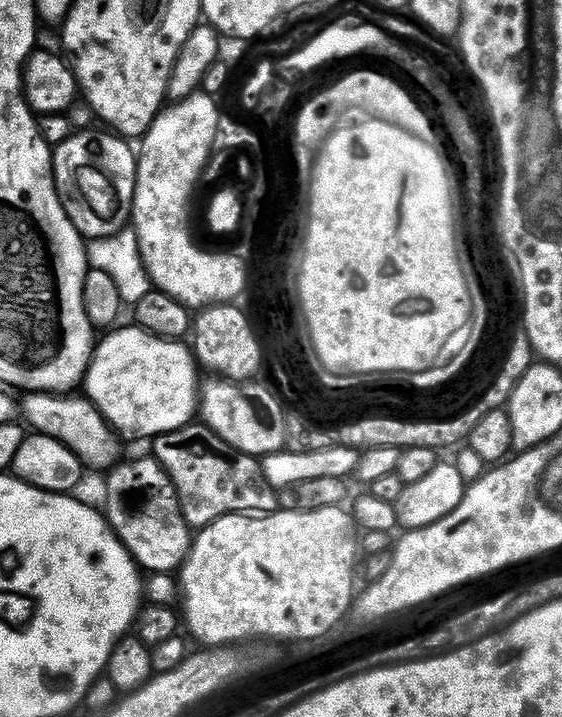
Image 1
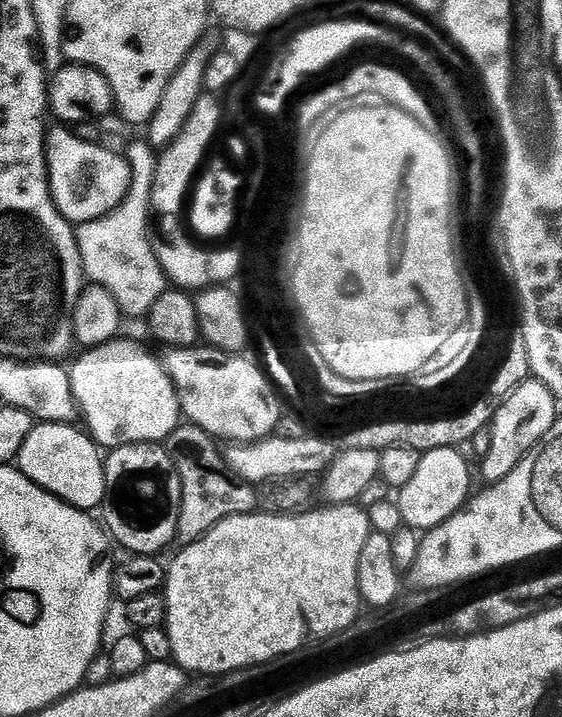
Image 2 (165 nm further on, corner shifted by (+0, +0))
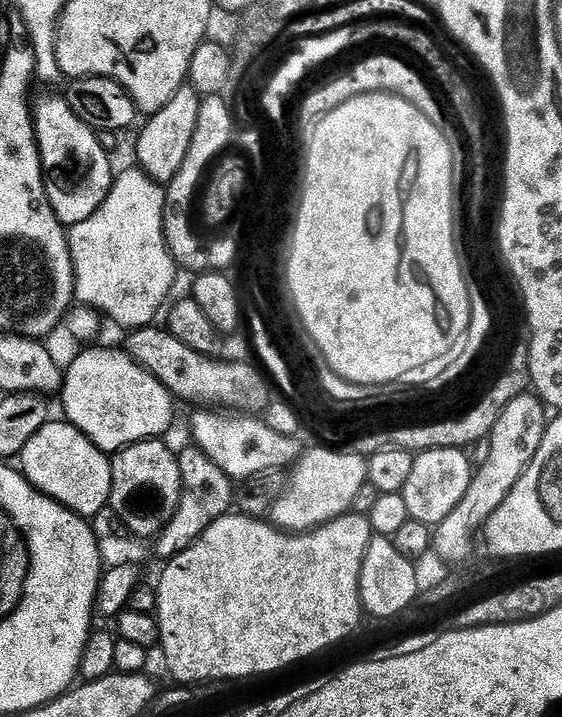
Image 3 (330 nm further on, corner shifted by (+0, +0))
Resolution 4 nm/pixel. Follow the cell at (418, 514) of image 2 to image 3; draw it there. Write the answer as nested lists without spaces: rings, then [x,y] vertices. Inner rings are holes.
[[[431,448],[428,452],[419,453],[402,493],[409,517],[433,526],[440,524],[442,518],[446,518],[446,514],[450,514],[450,510],[462,502],[473,475],[474,464],[467,451],[459,448]]]

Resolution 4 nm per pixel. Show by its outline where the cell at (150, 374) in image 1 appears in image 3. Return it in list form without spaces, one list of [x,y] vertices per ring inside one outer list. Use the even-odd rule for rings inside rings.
[[[92,348],[82,353],[66,368],[63,392],[67,423],[86,433],[109,454],[140,440],[163,437],[172,424],[172,393],[123,350]]]

